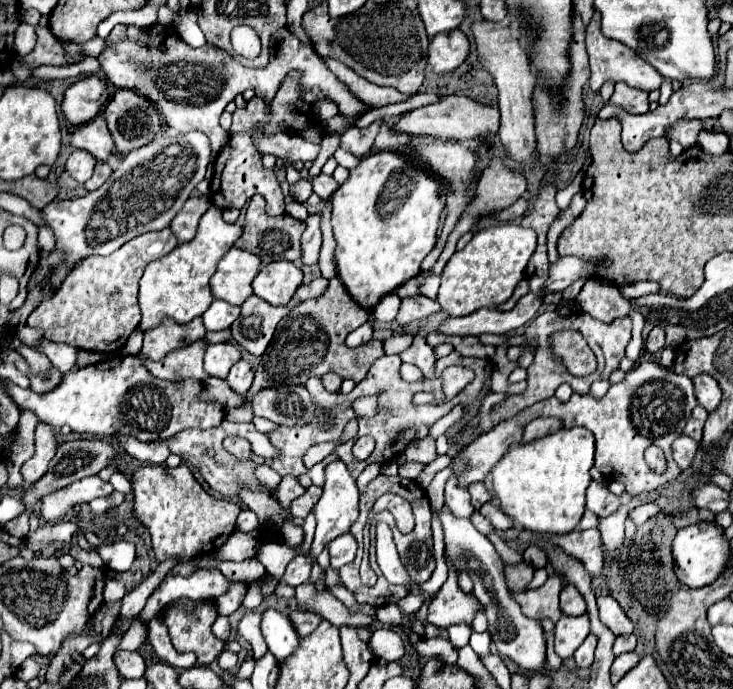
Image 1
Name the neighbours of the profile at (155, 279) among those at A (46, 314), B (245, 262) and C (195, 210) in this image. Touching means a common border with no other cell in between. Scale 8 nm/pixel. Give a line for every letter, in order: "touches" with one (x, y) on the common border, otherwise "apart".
A: touches (140, 280)
B: touches (215, 271)
C: touches (197, 226)

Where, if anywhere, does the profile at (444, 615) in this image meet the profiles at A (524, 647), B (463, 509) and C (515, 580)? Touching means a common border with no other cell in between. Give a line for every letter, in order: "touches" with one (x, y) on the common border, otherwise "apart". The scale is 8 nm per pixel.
A: touches (477, 599)
B: apart
C: apart

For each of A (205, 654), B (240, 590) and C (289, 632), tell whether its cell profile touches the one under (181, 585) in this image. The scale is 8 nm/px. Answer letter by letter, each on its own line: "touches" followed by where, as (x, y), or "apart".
A: touches (205, 599)
B: touches (224, 592)
C: apart

